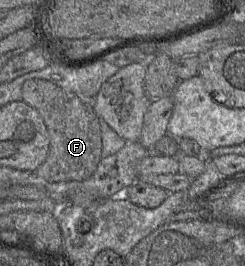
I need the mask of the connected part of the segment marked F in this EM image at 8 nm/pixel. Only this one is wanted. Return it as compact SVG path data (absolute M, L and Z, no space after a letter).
M41 79L27 80L23 84L22 101L39 112L49 134L47 158L35 173L47 182L83 181L90 178L102 159L100 123L91 105L84 104L74 93Z

